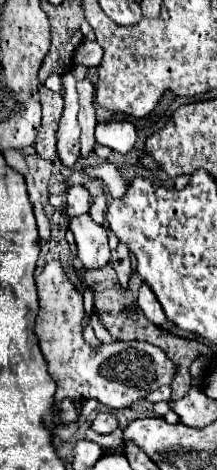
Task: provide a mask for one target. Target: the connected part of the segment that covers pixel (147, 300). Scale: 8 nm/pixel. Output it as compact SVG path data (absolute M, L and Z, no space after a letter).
M142 284L140 296L138 296L138 304L140 304L142 312L146 314L146 318L148 318L150 322L154 322L156 326L160 326L160 324L166 320L166 316L162 314L162 306L160 306L158 298L154 296L154 292L150 290L150 286Z

